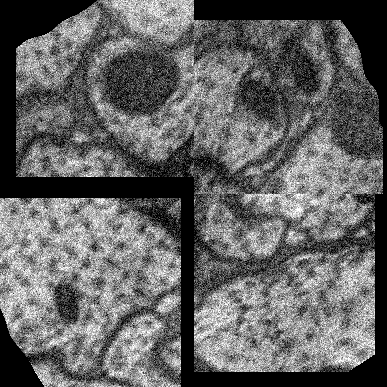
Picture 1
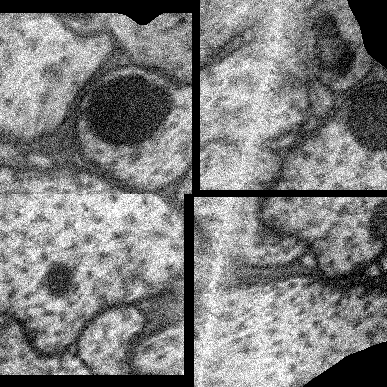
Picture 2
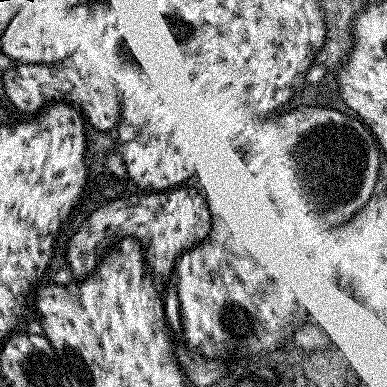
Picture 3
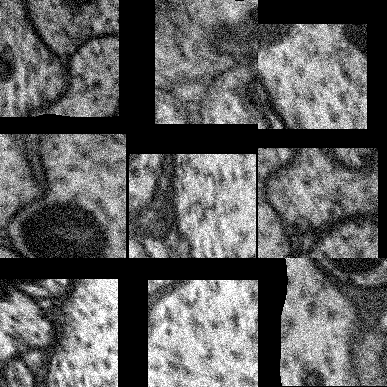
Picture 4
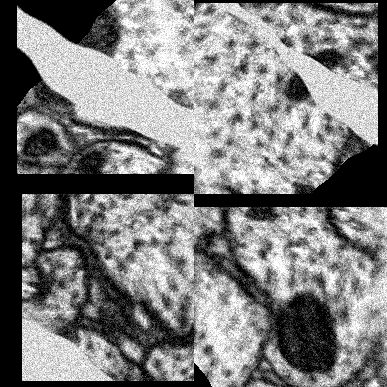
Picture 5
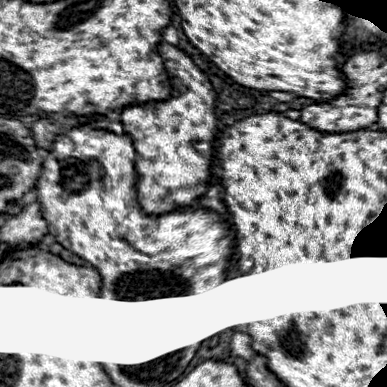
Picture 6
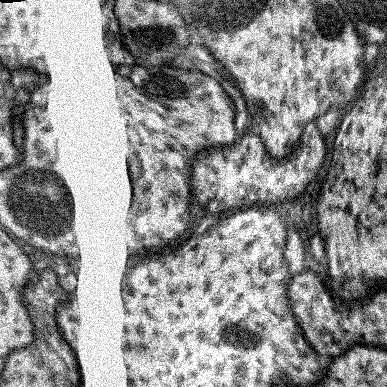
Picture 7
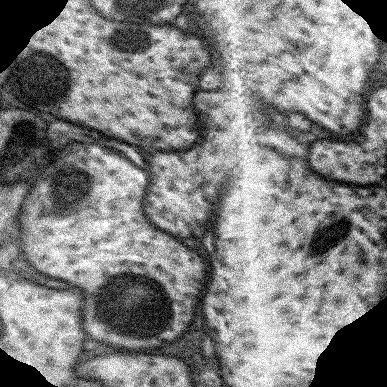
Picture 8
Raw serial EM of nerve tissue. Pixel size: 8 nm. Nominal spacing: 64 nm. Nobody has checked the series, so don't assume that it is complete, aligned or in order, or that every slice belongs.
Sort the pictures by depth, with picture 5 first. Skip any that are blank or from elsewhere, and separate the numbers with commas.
5, 1, 7, 8, 4, 3, 2, 6

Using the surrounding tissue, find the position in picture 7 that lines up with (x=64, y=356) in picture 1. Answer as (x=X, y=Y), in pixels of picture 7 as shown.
(x=287, y=374)

